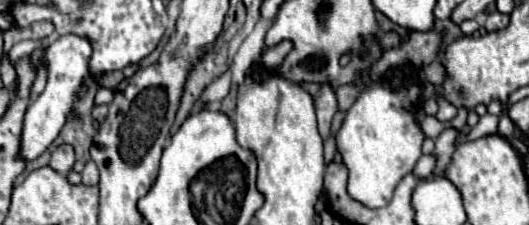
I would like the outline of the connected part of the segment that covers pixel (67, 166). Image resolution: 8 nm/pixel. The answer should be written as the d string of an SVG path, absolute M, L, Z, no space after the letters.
M61 145L53 155L51 155L51 163L49 167L55 169L57 173L69 173L73 169L73 163L75 163L75 155L73 155L73 149L69 145Z

